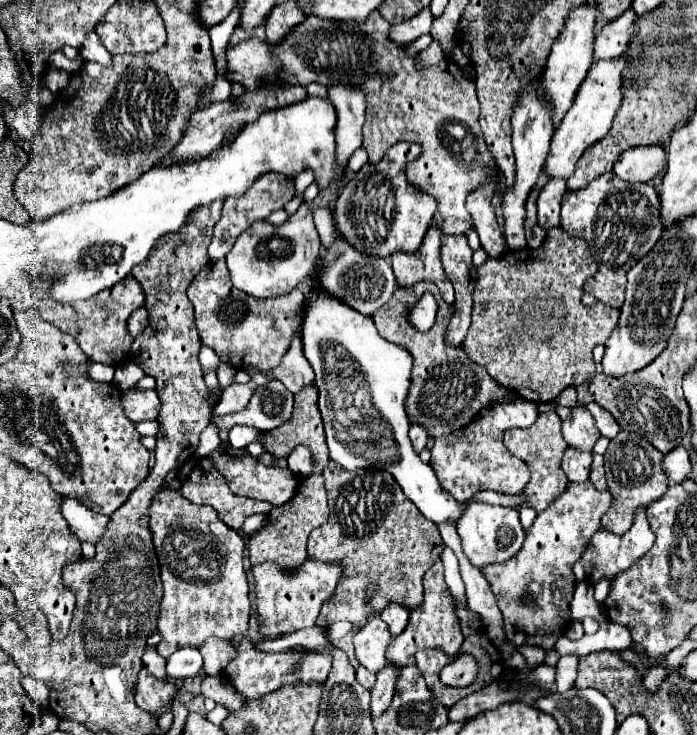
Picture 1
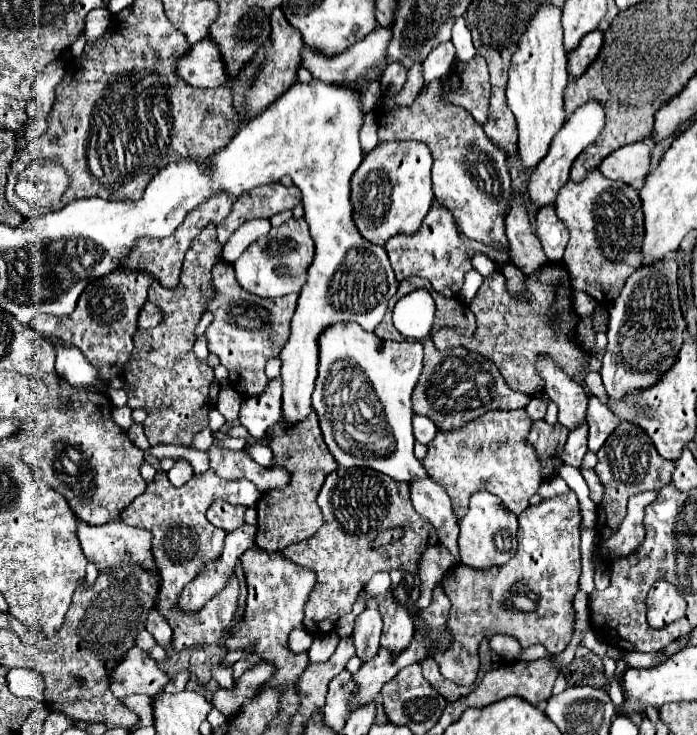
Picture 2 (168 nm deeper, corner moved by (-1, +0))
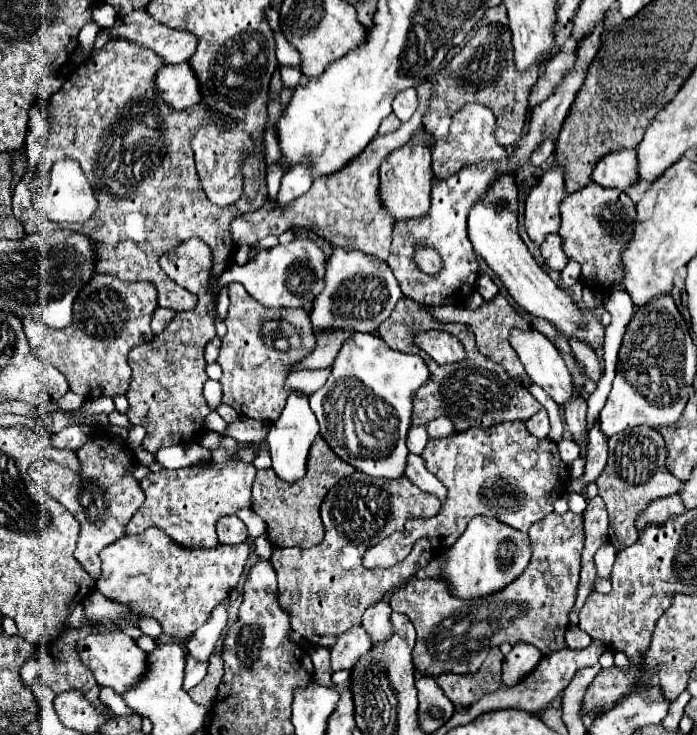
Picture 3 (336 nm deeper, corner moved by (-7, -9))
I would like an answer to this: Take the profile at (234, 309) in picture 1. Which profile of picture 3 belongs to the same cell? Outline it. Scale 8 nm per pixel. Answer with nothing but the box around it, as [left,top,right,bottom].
[217,283,315,423]

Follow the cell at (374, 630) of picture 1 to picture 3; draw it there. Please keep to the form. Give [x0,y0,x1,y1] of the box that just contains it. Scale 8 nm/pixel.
[363,601,391,645]

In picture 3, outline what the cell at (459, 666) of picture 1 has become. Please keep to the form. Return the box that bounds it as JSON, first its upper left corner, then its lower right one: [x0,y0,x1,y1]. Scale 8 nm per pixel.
[389,511,583,677]

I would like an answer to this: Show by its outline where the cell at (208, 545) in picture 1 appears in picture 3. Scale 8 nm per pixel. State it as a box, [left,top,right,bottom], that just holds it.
[127,463,257,549]

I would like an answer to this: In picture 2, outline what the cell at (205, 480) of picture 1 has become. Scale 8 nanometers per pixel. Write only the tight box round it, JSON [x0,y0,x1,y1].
[207,500,245,532]

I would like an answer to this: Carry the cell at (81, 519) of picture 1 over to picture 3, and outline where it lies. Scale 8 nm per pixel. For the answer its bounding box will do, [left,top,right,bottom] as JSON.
[97,527,251,641]

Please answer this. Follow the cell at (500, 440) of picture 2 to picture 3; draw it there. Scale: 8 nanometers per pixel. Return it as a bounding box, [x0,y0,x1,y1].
[363,421,569,569]

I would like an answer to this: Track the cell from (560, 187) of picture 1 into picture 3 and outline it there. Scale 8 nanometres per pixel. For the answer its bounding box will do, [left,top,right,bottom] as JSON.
[541,233,567,271]

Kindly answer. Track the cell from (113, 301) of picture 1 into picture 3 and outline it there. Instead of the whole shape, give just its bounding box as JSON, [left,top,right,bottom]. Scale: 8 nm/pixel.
[23,275,157,399]

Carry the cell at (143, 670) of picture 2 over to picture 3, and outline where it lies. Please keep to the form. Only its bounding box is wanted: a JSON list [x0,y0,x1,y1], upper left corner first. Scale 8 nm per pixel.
[77,631,147,693]

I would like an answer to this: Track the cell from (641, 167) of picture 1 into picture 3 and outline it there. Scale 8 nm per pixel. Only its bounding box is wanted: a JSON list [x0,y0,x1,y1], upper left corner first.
[591,149,635,191]

